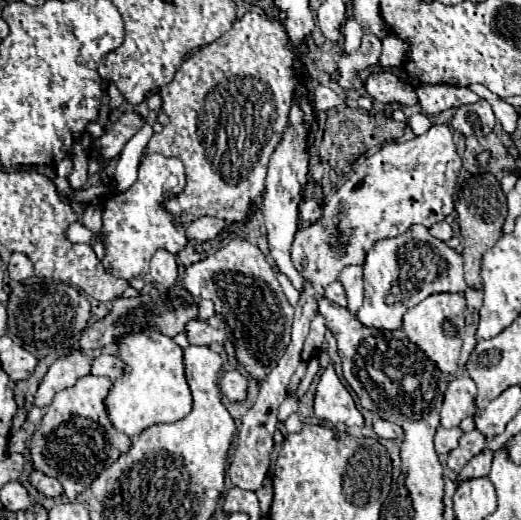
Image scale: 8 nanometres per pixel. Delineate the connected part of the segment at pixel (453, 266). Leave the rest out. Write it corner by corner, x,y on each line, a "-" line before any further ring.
413,226
409,232
379,240
367,252
363,264
365,276
365,300
357,312
363,326
379,330
401,328
403,314
435,292
463,292
467,288
463,280
463,258
445,242
433,238
425,226

